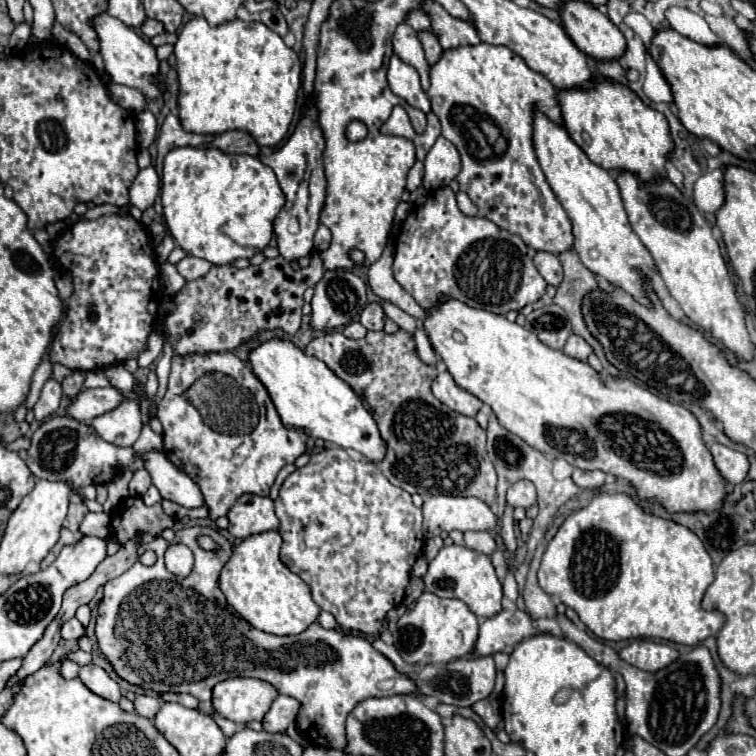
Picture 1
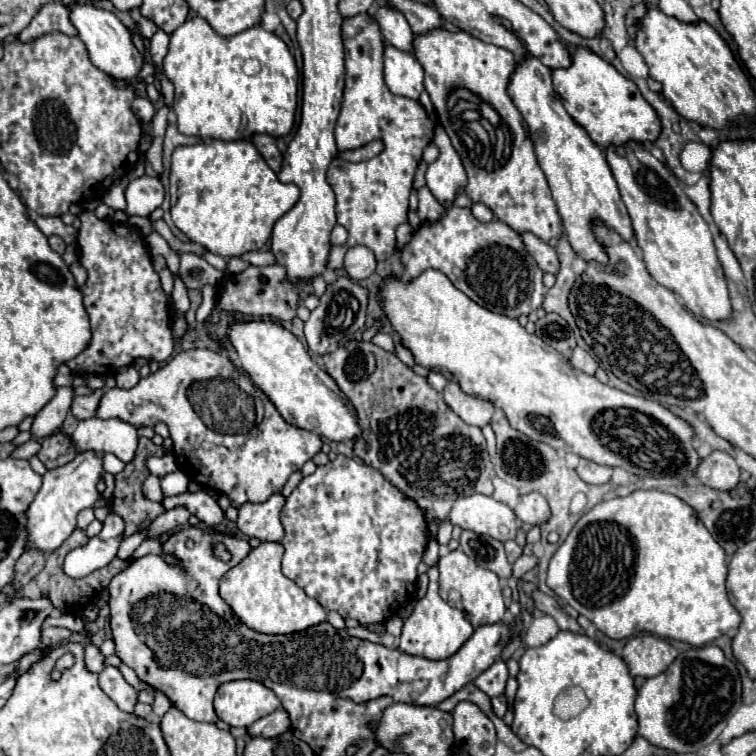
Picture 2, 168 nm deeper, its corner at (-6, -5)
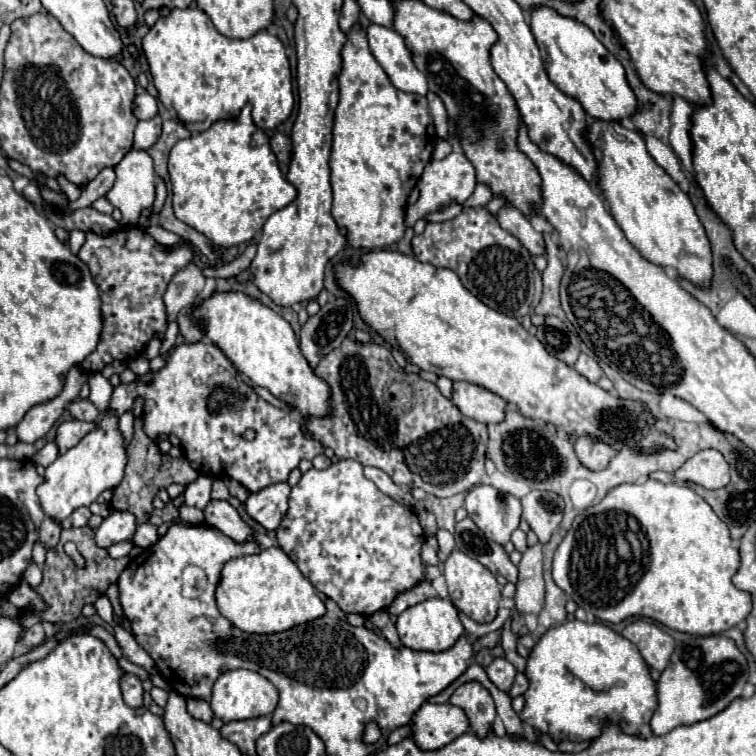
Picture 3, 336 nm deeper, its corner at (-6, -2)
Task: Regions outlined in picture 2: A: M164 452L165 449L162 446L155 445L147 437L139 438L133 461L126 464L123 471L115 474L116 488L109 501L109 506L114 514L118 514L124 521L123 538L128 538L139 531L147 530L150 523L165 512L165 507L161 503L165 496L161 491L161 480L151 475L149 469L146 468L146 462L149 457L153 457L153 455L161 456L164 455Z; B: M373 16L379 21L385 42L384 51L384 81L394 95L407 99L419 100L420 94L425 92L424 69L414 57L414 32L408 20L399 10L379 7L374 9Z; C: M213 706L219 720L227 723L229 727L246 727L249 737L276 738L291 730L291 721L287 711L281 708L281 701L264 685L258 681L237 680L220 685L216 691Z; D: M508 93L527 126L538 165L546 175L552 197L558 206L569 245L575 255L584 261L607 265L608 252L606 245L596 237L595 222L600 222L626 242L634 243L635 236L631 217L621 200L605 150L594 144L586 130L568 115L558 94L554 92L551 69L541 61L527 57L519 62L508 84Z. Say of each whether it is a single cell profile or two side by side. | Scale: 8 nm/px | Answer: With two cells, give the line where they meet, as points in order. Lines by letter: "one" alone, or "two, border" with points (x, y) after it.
A: two, border (150, 475), (141, 484), (141, 493), (150, 500), (160, 502)
B: two, border (385, 44), (391, 44), (395, 48), (412, 54)
C: two, border (280, 708), (276, 708), (262, 716), (247, 728)
D: one

